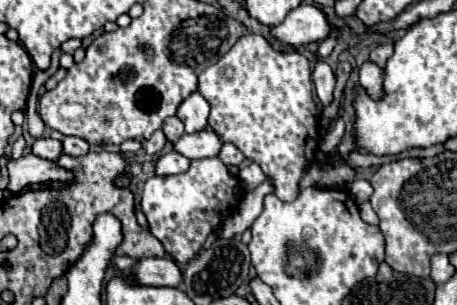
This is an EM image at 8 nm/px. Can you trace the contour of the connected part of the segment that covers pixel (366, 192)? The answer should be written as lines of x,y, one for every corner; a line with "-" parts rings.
356,179
350,187
350,195
354,197
356,203
364,203
370,199
372,195
372,185
366,181
366,179

